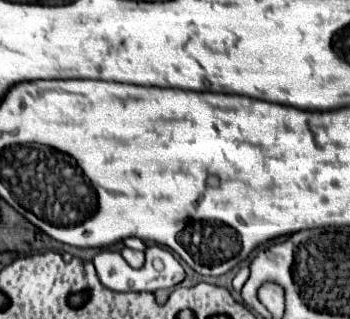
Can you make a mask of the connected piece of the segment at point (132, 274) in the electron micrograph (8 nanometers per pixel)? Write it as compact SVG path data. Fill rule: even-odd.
M150 243L146 247L146 261L144 261L142 269L130 267L118 251L100 251L94 257L94 267L96 267L100 281L112 291L156 291L156 289L176 287L184 281L184 269L178 263L178 259L168 249L164 249L156 243Z

